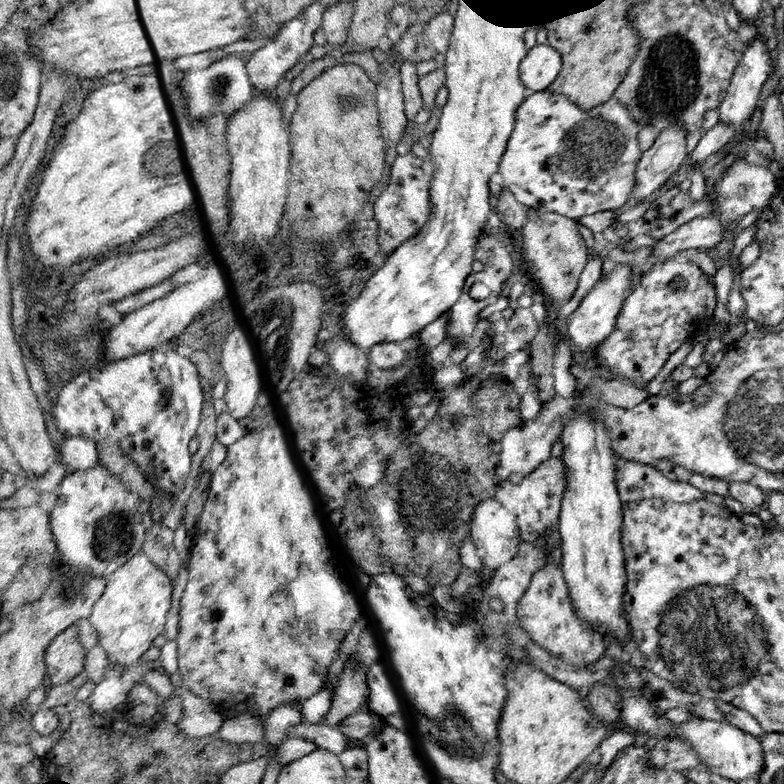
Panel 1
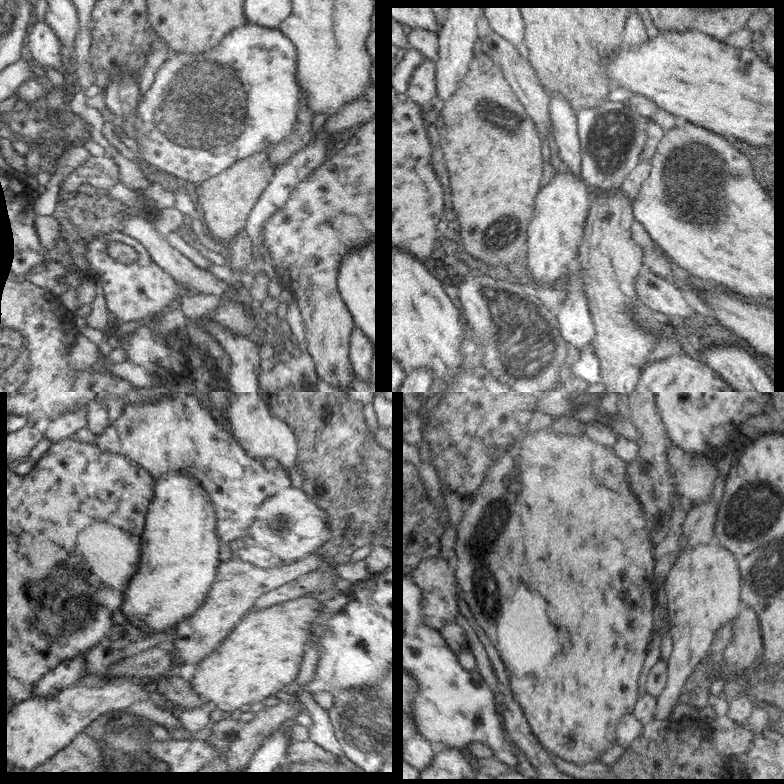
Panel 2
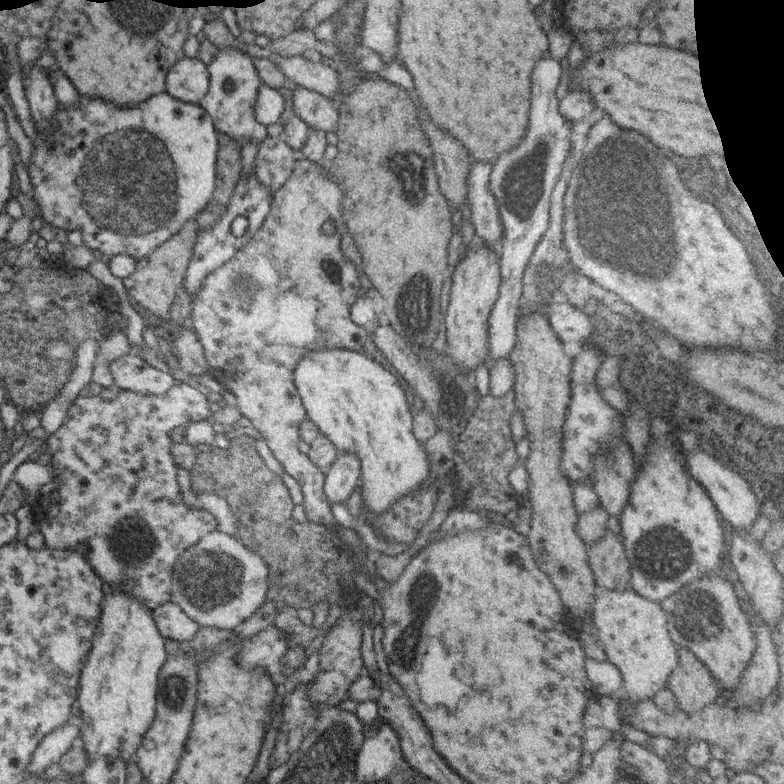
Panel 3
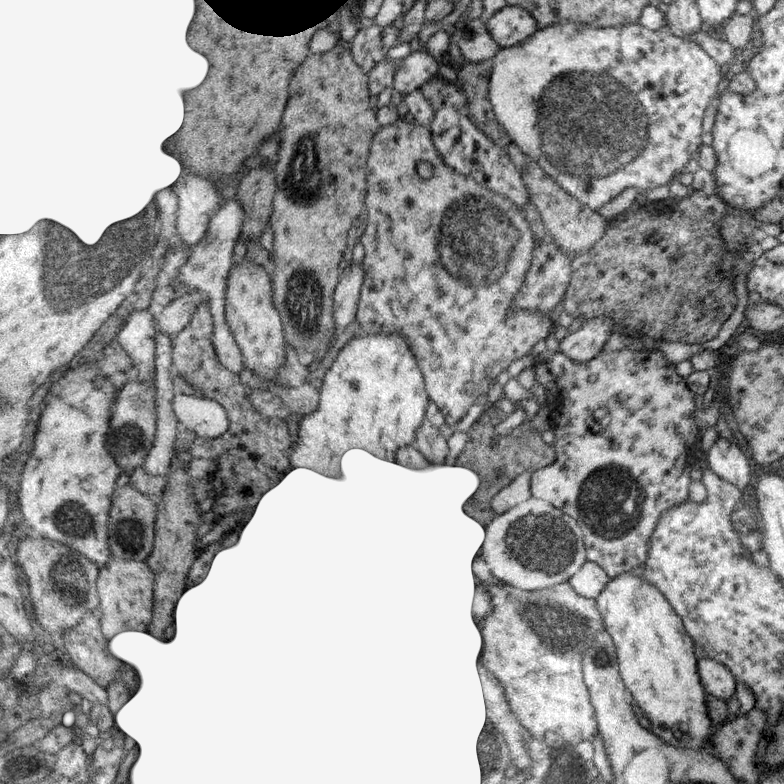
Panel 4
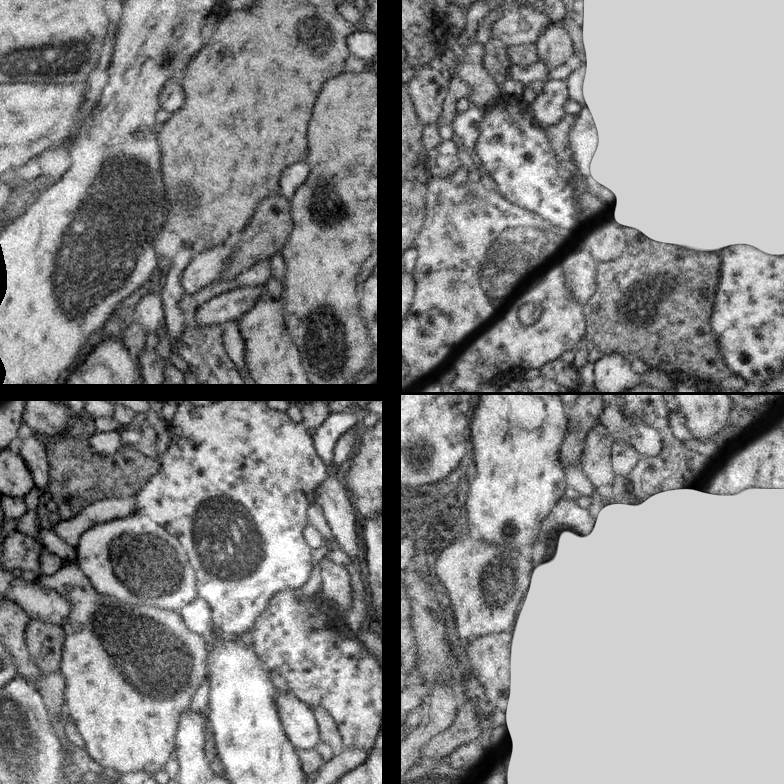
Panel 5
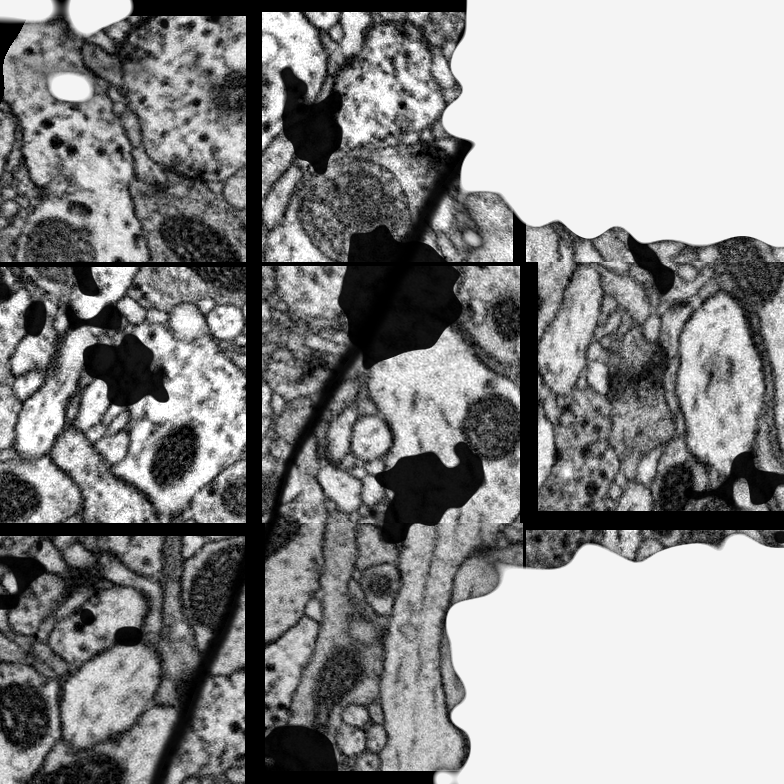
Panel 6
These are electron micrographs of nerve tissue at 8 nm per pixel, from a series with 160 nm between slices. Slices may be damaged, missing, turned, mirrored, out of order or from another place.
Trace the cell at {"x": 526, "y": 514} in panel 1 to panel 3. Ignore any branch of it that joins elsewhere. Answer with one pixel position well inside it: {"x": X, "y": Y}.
{"x": 120, "y": 511}

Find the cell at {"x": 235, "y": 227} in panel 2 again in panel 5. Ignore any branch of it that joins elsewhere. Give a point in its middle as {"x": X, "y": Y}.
{"x": 606, "y": 241}

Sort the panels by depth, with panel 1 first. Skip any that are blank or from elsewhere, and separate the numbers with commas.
1, 2, 3, 4, 5, 6

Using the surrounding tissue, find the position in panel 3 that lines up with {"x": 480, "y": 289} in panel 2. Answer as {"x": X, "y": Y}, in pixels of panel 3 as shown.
{"x": 404, "y": 352}

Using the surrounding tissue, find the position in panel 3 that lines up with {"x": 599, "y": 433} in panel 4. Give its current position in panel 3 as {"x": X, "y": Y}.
{"x": 130, "y": 473}

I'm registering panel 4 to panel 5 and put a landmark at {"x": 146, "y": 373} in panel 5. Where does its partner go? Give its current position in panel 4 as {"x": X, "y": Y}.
{"x": 127, "y": 372}

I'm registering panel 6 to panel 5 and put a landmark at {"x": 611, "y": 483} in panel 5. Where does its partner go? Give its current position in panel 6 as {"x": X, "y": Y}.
{"x": 634, "y": 429}

